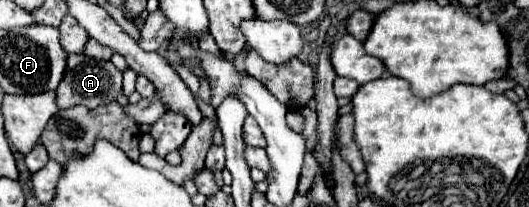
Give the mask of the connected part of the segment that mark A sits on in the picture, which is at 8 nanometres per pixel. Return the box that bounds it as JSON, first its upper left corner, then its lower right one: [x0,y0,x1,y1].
[57,54,123,110]

